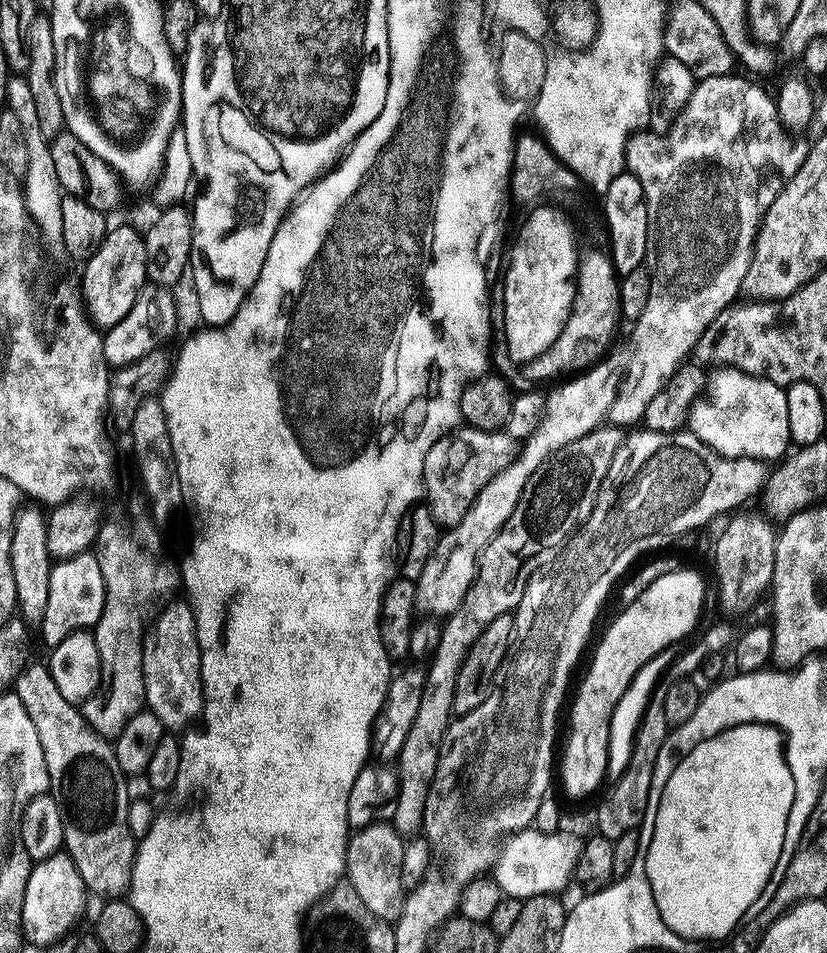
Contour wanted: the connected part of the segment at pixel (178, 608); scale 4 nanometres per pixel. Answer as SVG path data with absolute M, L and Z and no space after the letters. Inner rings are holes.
M187 599L168 604L155 613L144 638L142 674L144 675L144 702L164 723L165 729L187 729L201 719L204 710L204 687L200 673L200 647L196 637L196 614Z

